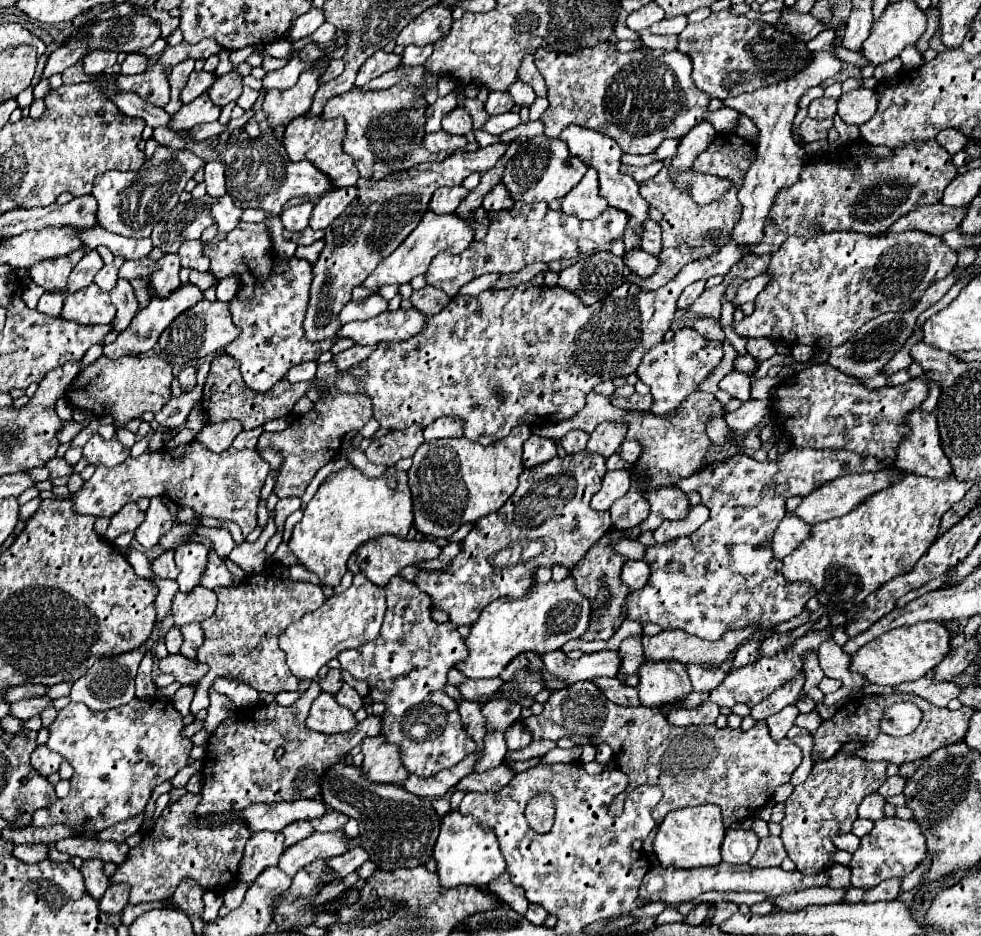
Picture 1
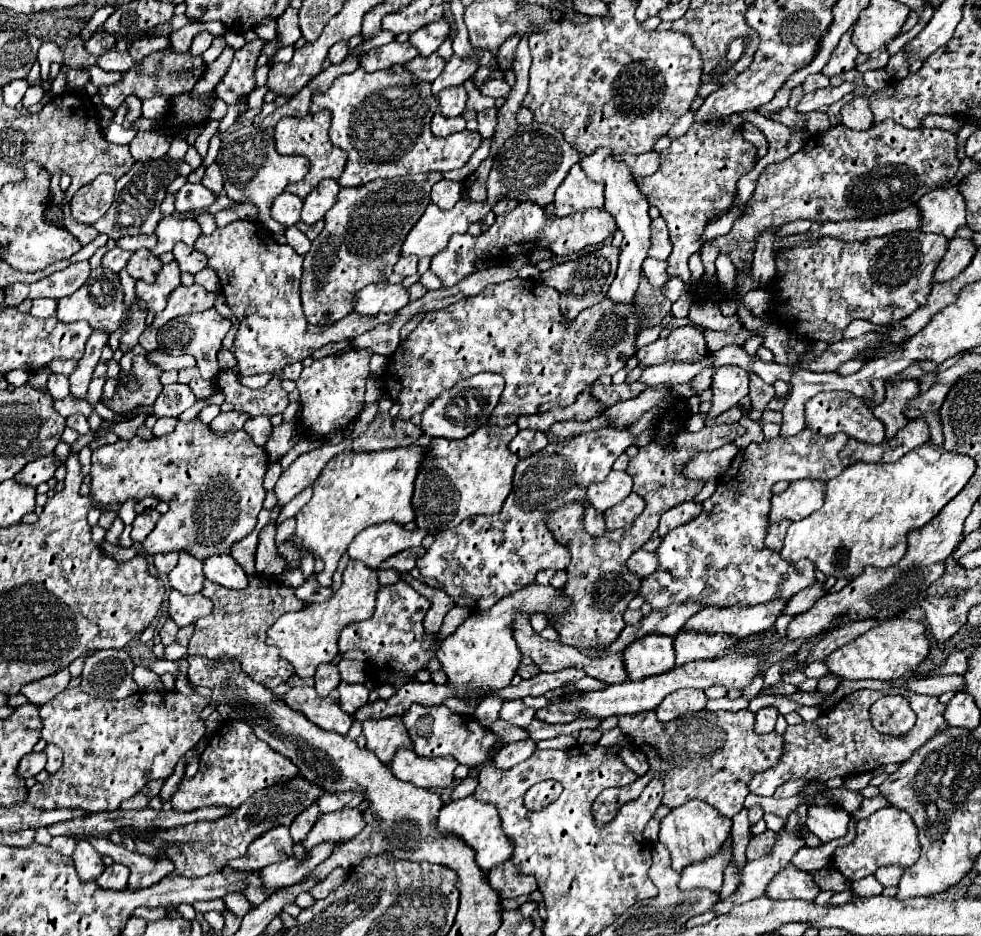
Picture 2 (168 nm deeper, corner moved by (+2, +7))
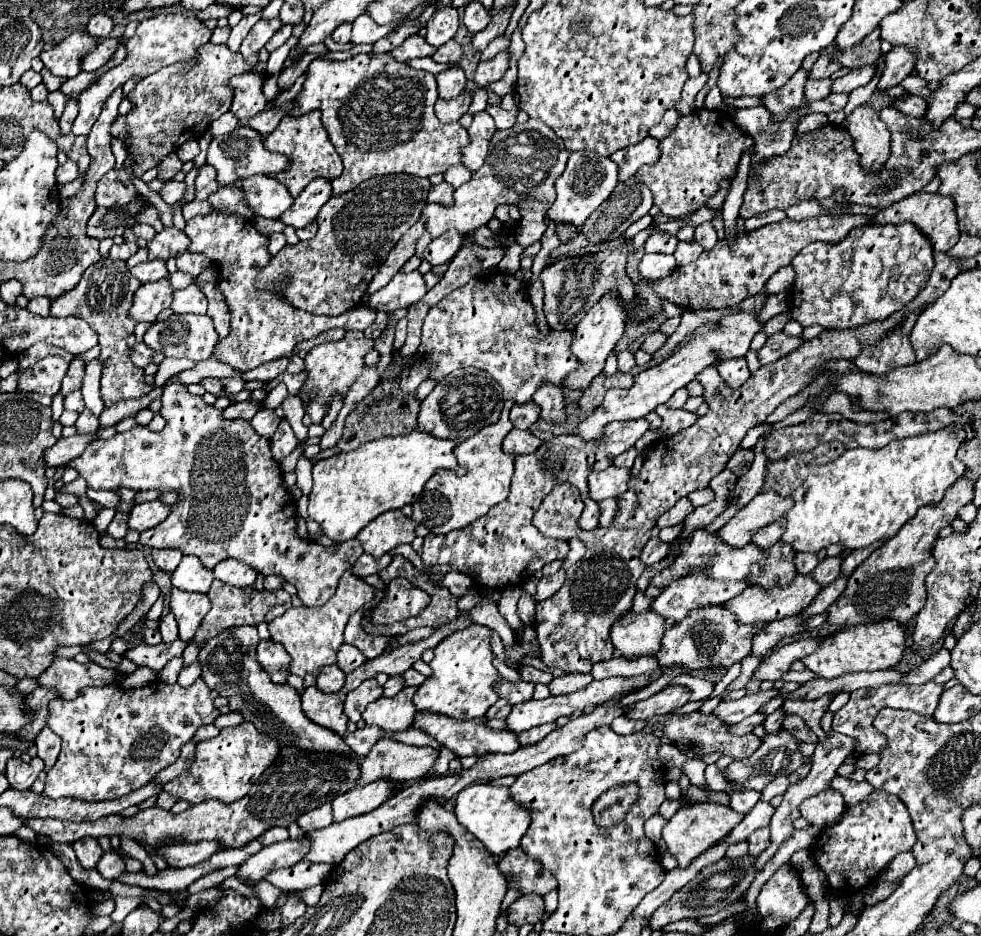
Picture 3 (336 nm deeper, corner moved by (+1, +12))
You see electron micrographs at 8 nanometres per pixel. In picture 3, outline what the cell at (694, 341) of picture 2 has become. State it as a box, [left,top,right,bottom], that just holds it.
[641,331,667,353]

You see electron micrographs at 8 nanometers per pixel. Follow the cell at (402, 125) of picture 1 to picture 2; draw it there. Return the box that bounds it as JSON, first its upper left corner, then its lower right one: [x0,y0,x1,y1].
[310,64,482,186]

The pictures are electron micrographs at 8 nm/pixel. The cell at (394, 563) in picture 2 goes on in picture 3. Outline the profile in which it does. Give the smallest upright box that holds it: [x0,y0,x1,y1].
[351,553,391,577]

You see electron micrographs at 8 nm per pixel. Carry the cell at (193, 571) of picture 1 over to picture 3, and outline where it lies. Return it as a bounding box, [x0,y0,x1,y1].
[171,555,213,593]

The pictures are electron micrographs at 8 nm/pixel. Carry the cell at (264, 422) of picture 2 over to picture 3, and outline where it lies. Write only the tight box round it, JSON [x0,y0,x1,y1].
[251,409,281,439]

